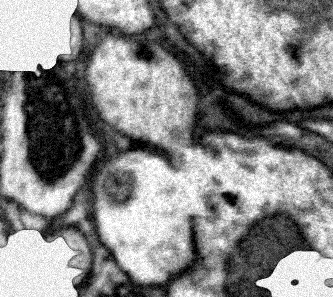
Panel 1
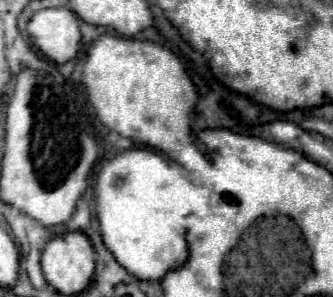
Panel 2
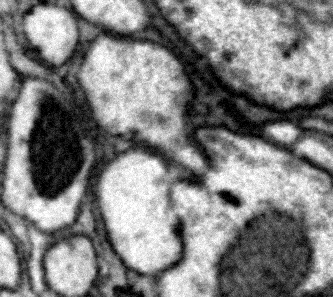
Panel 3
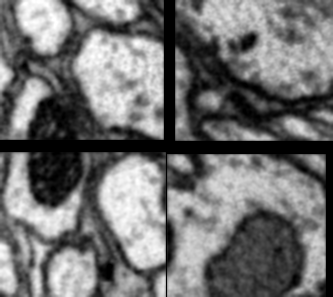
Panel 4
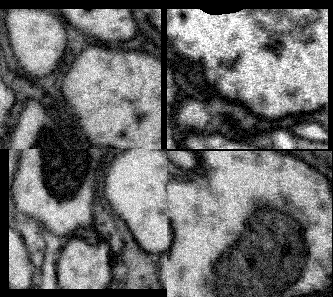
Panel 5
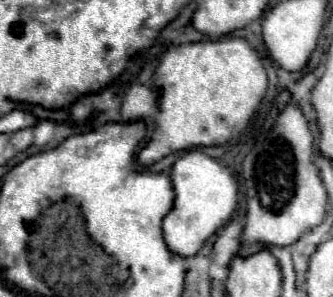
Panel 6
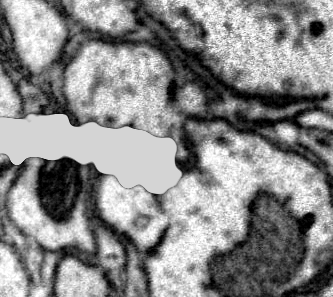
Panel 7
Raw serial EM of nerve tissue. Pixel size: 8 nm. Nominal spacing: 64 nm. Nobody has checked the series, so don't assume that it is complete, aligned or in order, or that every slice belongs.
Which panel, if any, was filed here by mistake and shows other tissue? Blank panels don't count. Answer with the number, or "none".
none

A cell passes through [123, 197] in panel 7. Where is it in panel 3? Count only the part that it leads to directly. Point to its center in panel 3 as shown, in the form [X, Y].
[134, 193]

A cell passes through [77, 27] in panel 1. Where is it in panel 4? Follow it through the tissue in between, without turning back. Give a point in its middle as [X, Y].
[45, 21]

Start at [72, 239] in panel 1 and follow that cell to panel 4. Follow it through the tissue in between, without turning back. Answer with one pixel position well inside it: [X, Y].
[72, 273]

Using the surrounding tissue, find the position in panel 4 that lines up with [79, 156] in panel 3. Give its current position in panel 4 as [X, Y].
[78, 159]

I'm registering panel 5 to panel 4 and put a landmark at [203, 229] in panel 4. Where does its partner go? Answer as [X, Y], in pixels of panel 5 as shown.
[209, 226]

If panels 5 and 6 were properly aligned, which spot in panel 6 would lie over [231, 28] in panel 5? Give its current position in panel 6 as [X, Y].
[96, 19]

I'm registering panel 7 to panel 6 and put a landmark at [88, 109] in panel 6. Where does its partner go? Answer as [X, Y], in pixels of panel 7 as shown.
[244, 109]

